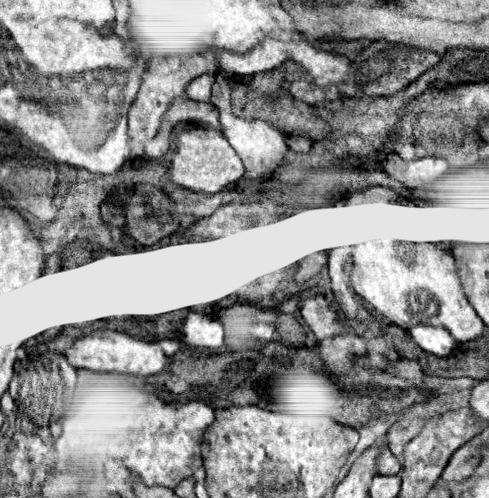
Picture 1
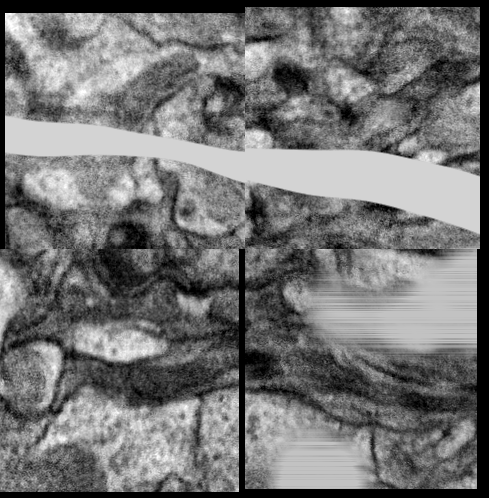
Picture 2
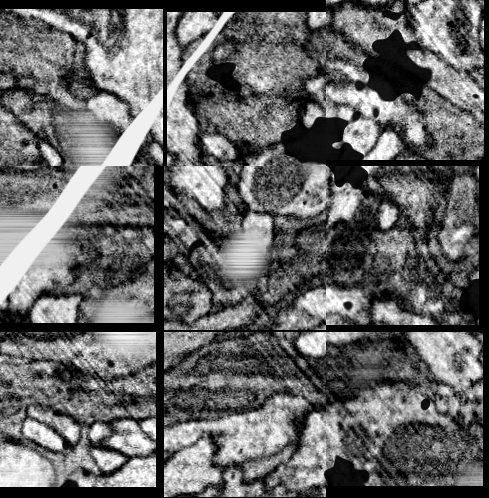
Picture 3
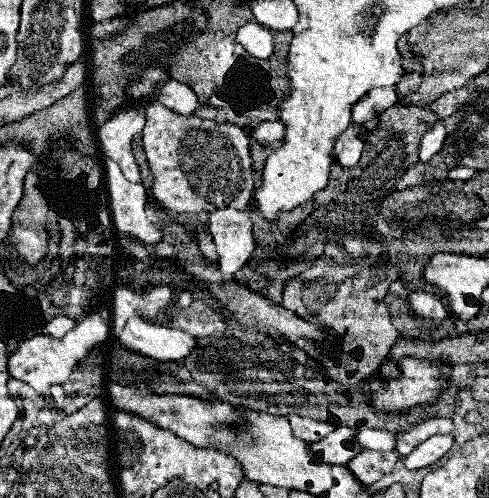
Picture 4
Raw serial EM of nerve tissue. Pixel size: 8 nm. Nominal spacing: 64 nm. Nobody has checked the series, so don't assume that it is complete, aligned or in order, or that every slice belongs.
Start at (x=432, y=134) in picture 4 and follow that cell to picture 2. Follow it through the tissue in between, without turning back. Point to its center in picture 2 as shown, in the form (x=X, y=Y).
(x=407, y=147)

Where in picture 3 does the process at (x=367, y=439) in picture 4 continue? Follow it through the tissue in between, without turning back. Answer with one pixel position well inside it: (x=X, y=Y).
(x=98, y=430)

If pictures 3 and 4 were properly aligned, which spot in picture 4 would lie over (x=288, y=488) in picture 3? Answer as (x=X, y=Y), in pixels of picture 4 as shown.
(x=205, y=479)

